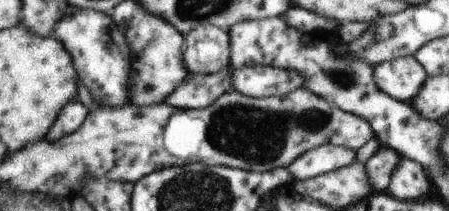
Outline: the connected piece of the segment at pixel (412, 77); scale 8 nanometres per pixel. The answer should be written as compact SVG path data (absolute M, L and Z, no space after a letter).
M414 55L398 57L374 67L374 81L382 92L400 102L410 103L424 86L428 74Z

